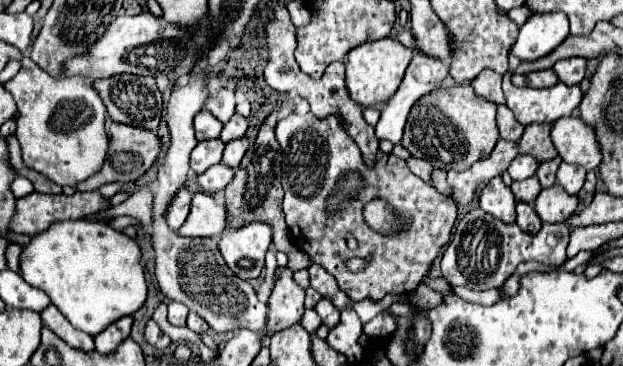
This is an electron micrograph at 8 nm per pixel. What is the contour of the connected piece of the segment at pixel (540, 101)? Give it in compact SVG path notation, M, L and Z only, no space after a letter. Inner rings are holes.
M511 48L508 54L509 70L507 74L503 76L503 92L505 92L505 98L507 98L507 106L513 110L515 118L527 126L527 124L533 124L533 122L555 122L557 118L563 118L563 116L571 116L573 110L579 106L581 98L583 98L583 90L579 84L575 86L567 86L563 82L551 86L551 88L543 88L543 90L535 90L535 88L515 88L511 84L511 74L521 63L519 58L511 54Z

